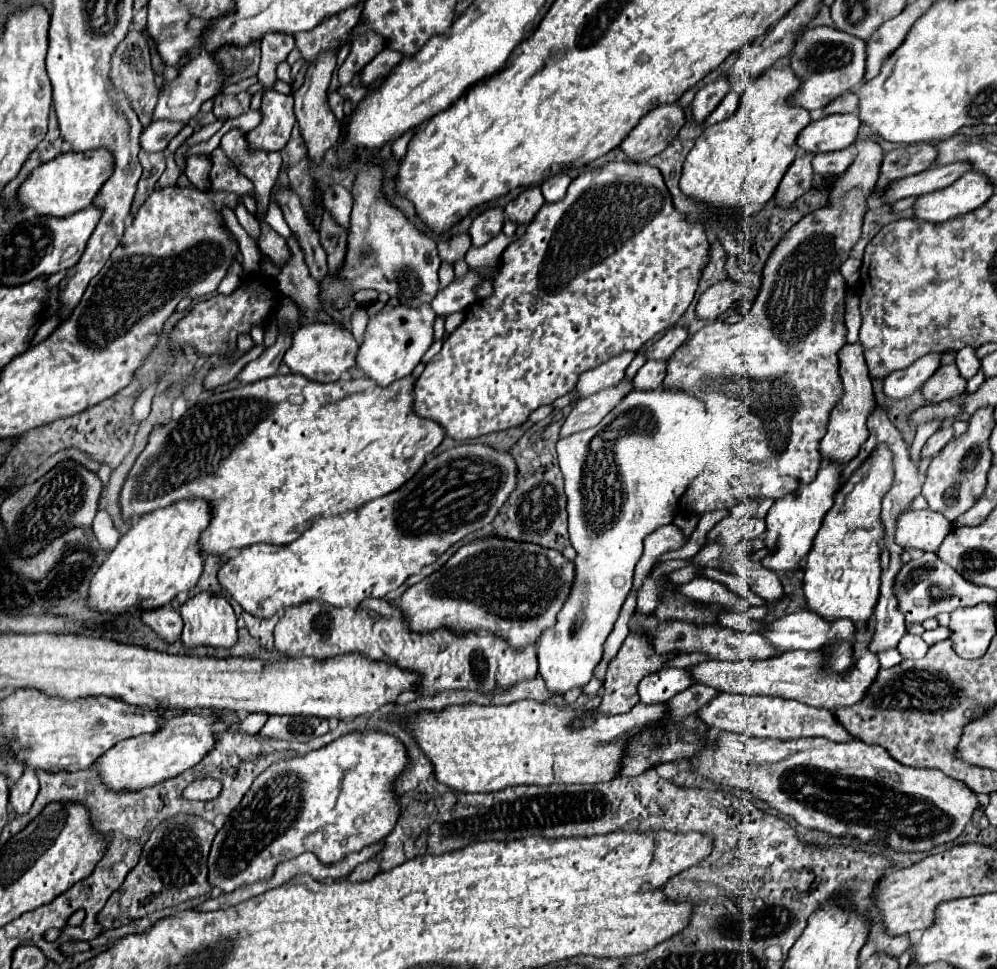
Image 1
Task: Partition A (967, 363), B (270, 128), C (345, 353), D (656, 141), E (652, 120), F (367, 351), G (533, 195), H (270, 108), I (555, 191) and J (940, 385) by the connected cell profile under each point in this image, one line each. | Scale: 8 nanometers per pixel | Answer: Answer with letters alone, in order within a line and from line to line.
A
B H
C
D E
F
G
I
J

